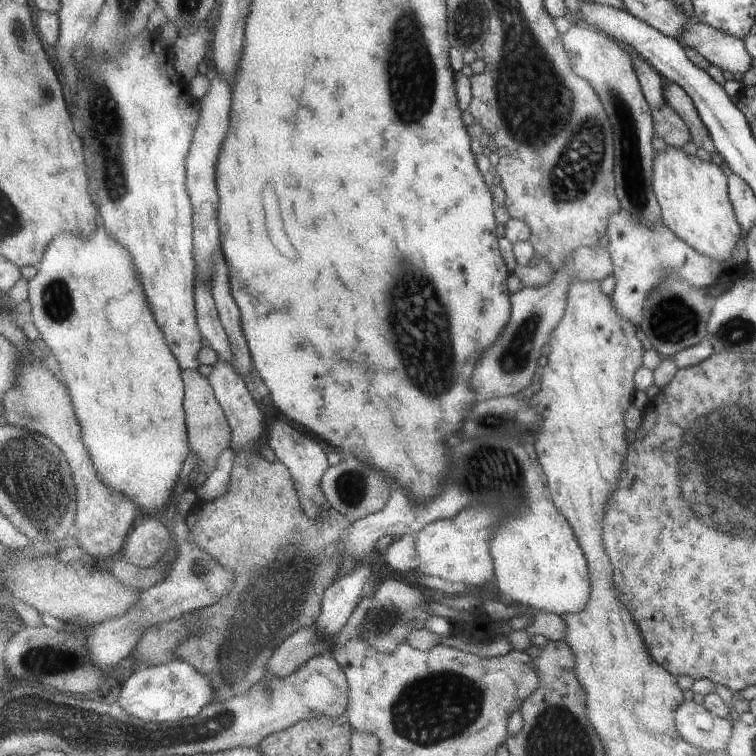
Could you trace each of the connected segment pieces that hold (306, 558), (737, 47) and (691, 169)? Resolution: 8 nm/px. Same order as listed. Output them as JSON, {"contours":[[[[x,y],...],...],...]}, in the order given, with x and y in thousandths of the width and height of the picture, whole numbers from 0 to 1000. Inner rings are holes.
{"contours":[[[[335,595],[312,601],[302,653],[276,665],[262,661],[249,677],[246,692],[254,717],[304,758],[307,775],[288,796],[251,812],[255,820],[271,815],[271,833],[261,835],[245,847],[234,865],[237,872],[255,880],[279,902],[286,914],[279,930],[295,930],[337,911],[337,905],[353,894],[358,870],[374,849],[397,832],[421,824],[433,780],[447,767],[454,749],[455,705],[468,690],[439,671],[437,687],[425,690],[407,687],[399,675],[392,635],[384,620],[369,608],[356,612]]],[[[910,29],[899,53],[901,62],[913,62],[940,86],[971,98],[984,98],[995,87],[995,77],[985,66],[984,53],[966,48],[938,33]]],[[[882,193],[878,201],[868,204],[864,245],[876,276],[876,291],[888,308],[940,345],[962,348],[968,344],[974,324],[981,317],[981,306],[966,270],[964,254],[959,254],[959,233],[946,217],[927,214],[917,206],[906,206],[901,197]]]]}

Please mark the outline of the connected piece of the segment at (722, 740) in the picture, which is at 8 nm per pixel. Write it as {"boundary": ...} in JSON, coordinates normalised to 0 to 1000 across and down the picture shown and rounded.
{"boundary":[[[903,926],[892,942],[892,958],[903,980],[930,993],[959,991],[968,971],[964,952],[944,947],[918,927]]]}

